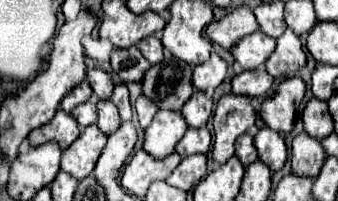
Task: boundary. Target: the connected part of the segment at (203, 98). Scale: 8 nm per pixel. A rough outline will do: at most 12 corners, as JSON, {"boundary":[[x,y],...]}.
{"boundary":[[195,91],[183,105],[189,127],[203,127],[213,113],[213,101]]}

